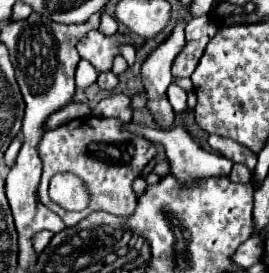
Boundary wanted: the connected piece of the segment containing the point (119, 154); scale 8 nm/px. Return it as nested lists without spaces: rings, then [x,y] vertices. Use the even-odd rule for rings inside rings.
[[[90,114],[84,118],[70,120],[68,124],[62,124],[44,134],[40,142],[40,158],[44,162],[44,172],[42,172],[38,196],[44,206],[52,208],[66,222],[66,226],[76,226],[90,212],[98,212],[98,210],[104,210],[108,214],[116,214],[122,218],[132,216],[132,212],[136,210],[138,196],[132,188],[132,182],[144,174],[146,166],[156,156],[156,148],[148,138],[128,132],[126,124],[128,122],[122,122],[120,118],[96,118]],[[130,142],[132,142],[132,158],[130,158]],[[64,170],[74,170],[76,176],[80,176],[86,182],[92,194],[92,202],[88,210],[68,212],[50,200],[48,182],[54,174]]]

